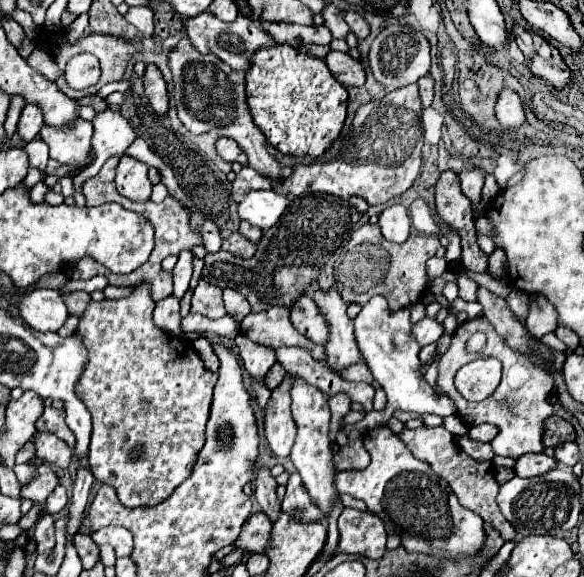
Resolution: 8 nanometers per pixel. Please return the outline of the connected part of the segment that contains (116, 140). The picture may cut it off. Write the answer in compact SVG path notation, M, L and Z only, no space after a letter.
M106 109L96 113L94 121L94 135L92 135L92 149L96 151L96 159L90 166L84 168L73 178L75 188L74 200L79 207L85 207L86 201L82 193L83 183L98 174L100 167L116 153L124 153L126 147L136 139L136 131L132 125L116 111Z

